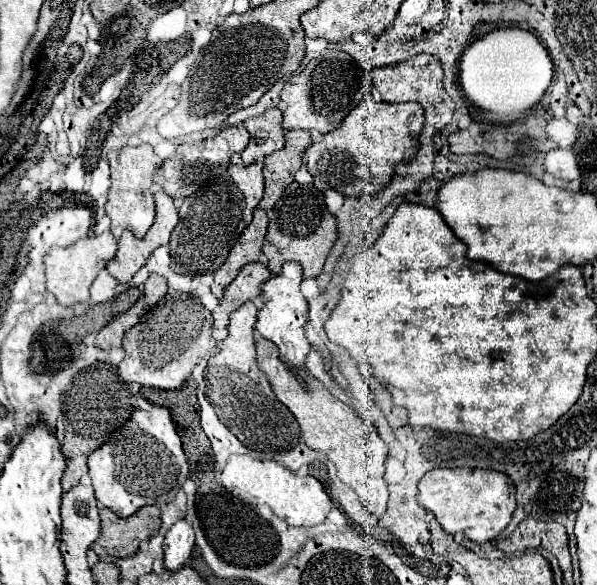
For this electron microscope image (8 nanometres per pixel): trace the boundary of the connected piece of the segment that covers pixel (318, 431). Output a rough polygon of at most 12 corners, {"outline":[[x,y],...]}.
{"outline":[[257,341],[259,369],[313,451],[373,515],[389,501],[373,423]]}

